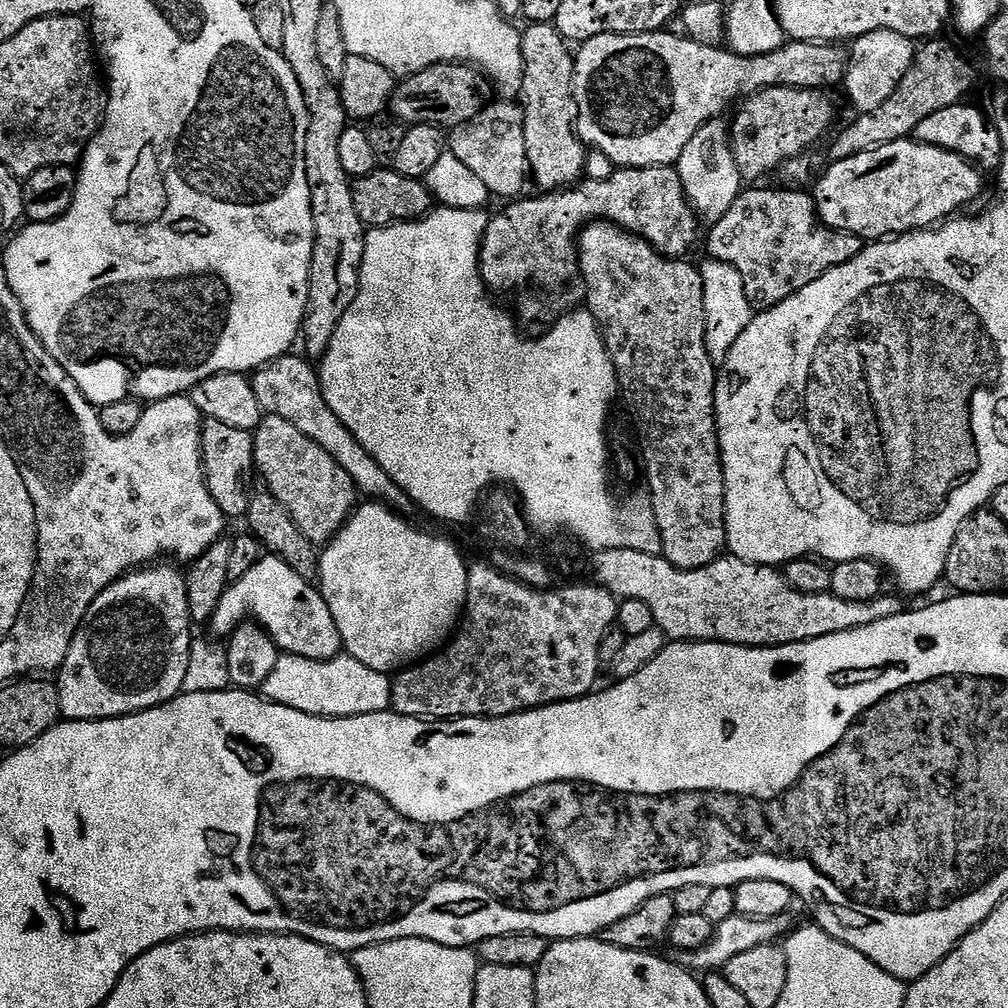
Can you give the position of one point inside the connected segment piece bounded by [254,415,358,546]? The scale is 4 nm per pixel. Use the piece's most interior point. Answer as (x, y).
(311, 484)

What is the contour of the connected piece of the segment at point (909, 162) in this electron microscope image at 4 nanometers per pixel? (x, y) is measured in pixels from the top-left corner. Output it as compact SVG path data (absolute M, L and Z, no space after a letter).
M915 138L890 142L890 146L866 150L866 154L854 154L845 160L832 160L829 165L824 177L815 181L814 199L820 218L832 228L854 234L865 242L939 225L964 210L959 208L974 203L984 188L981 169L973 161L946 148L921 144Z

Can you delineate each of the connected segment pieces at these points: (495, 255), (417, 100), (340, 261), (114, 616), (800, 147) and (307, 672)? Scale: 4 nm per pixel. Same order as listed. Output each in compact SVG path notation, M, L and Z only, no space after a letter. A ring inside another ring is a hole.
M654 166L653 168L616 168L606 178L602 178L601 180L584 178L563 190L548 190L543 194L536 195L540 196L532 196L529 200L524 200L525 198L513 199L511 203L509 203L512 204L509 208L502 209L497 216L493 215L488 221L488 228L484 231L484 242L480 245L480 276L483 277L485 285L487 285L493 293L509 292L509 294L516 299L517 313L515 312L515 315L519 317L521 321L524 319L528 324L544 324L543 326L551 326L555 324L557 320L563 318L567 312L579 309L581 305L585 303L586 287L584 278L580 272L580 246L578 241L580 233L583 232L593 220L610 220L613 224L618 224L621 228L626 228L629 232L634 232L637 236L641 236L644 240L647 240L649 244L654 245L659 252L673 258L687 257L689 255L687 252L696 244L696 236L692 231L696 228L697 217L695 215L692 215L693 217L688 216L688 210L690 212L688 194L684 189L684 183L682 182L679 172L672 166L666 168L662 166Z
M459 62L435 64L421 72L411 73L399 81L396 91L392 93L390 112L405 126L436 124L440 128L451 130L462 122L470 122L474 114L488 107L493 96L492 81L477 65Z
M335 83L316 84L306 92L308 98L308 129L306 130L306 166L312 195L312 213L316 227L316 241L312 255L312 277L308 283L308 305L304 311L302 329L303 351L309 357L323 357L324 351L338 330L338 322L350 310L360 285L360 271L364 261L366 225L358 218L354 206L352 180L342 168L338 142L350 126L342 106L340 89Z
M156 562L139 570L133 570L128 575L116 580L94 598L90 610L84 616L84 621L74 634L74 642L70 642L70 650L66 654L64 664L58 669L58 687L60 690L60 714L64 720L113 720L116 716L132 716L135 712L145 712L147 708L156 708L184 692L186 682L186 666L190 666L190 650L194 639L194 625L190 614L188 601L188 577L183 571L175 568L172 562Z
M766 88L755 96L747 97L739 105L740 113L730 124L732 149L740 167L740 175L745 181L760 182L763 176L793 160L795 156L805 155L828 131L836 120L836 104L832 101L833 93L823 88Z
M291 654L281 655L274 672L266 678L262 692L267 699L311 716L361 716L392 708L392 680L389 673L370 670L347 654L332 660L311 660Z

